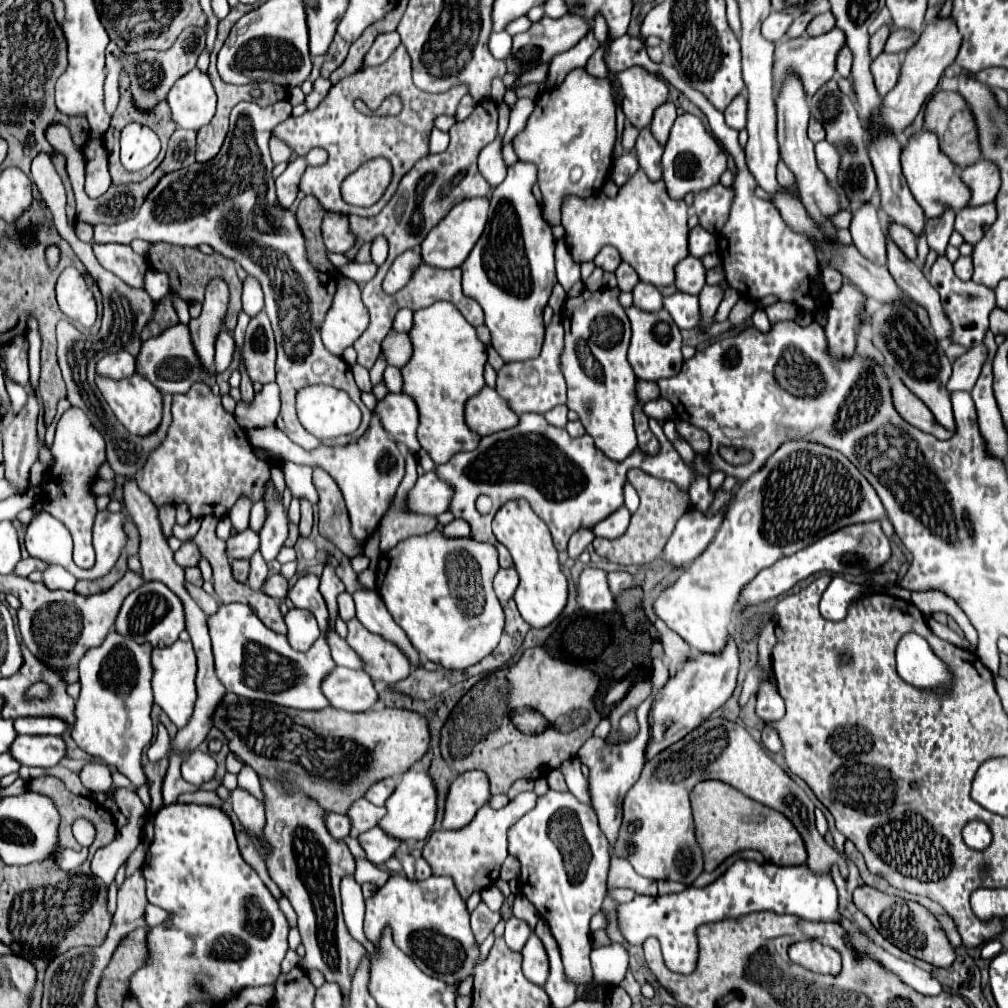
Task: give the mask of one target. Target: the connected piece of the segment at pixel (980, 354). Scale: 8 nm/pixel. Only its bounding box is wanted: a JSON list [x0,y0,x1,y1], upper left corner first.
[947,344,987,390]

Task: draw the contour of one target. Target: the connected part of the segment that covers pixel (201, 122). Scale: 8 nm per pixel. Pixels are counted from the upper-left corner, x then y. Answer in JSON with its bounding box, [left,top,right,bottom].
[167,68,217,130]

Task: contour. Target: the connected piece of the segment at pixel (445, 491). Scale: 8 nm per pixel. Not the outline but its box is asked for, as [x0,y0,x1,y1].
[405,472,453,516]

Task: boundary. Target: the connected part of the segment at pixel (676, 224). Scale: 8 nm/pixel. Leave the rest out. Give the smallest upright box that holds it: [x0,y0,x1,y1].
[563,168,687,288]

